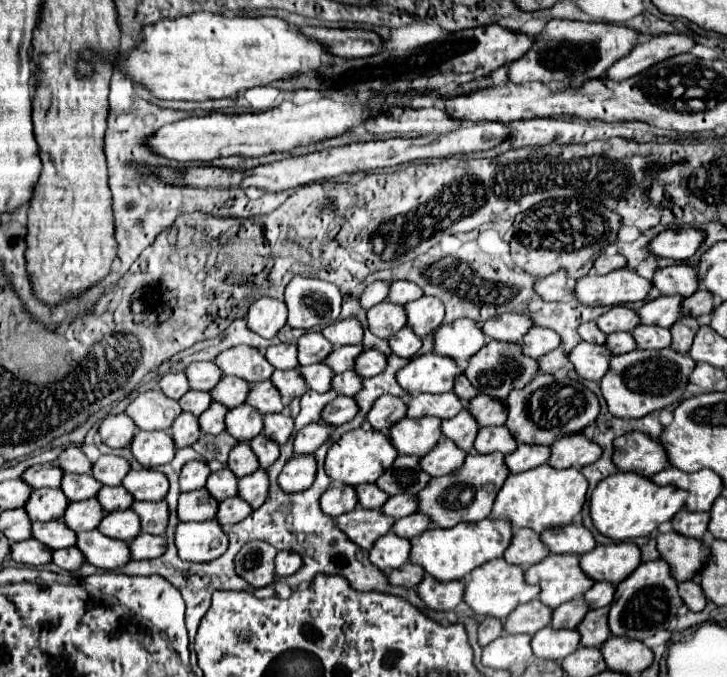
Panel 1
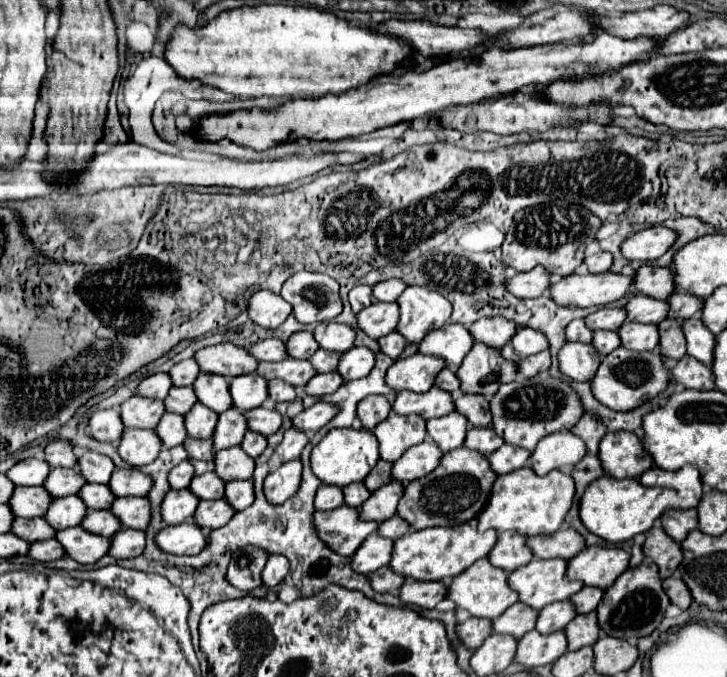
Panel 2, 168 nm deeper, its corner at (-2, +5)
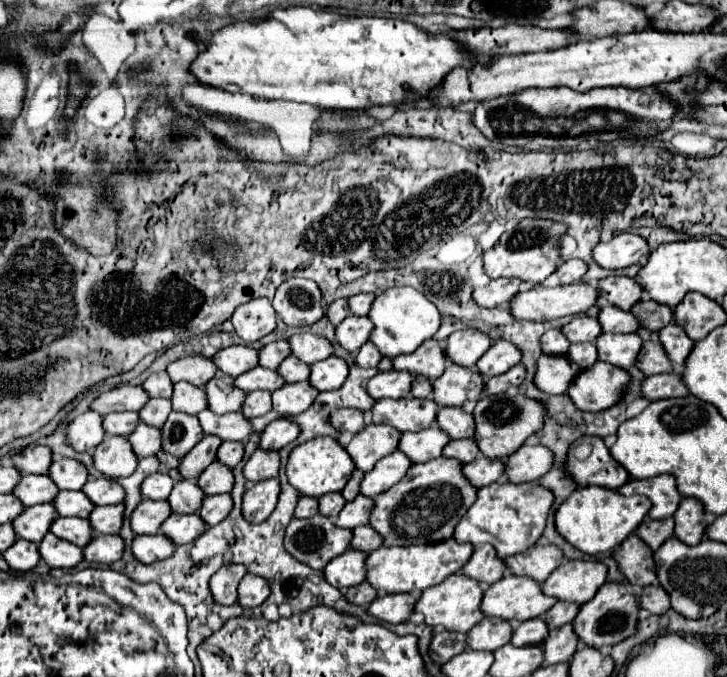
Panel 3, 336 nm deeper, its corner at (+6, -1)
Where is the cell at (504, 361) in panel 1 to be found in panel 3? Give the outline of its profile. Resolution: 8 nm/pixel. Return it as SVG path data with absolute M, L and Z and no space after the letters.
M448 364L444 374L434 380L434 402L438 406L462 406L466 400L478 400L482 396L482 376L468 368Z

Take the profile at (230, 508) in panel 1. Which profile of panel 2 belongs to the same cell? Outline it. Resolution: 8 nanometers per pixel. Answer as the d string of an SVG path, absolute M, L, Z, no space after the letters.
M220 498L220 500L214 500L214 502L202 500L198 504L196 514L194 514L194 522L198 526L202 526L202 528L214 530L214 528L220 528L226 522L230 522L234 514L236 512L234 512L234 508L230 508L230 504L228 504L226 498Z

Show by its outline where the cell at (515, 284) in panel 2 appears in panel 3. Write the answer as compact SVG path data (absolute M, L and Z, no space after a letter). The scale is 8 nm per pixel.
M498 278L490 284L476 288L472 292L472 300L482 308L494 308L494 306L506 306L510 302L510 296L518 294L518 286L522 282L514 278Z

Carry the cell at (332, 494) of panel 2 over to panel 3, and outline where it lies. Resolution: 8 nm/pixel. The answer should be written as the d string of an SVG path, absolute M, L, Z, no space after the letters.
M300 496L294 516L296 518L310 518L314 514L318 514L318 500L310 500L308 496Z

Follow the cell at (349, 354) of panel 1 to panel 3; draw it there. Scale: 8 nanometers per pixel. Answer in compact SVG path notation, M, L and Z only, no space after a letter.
M288 356L276 370L286 382L302 382L306 376L310 376L308 364L302 364L300 360L294 360L294 356Z

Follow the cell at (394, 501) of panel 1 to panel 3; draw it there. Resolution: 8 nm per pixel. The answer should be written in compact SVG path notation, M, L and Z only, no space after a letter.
M358 494L352 502L346 502L346 506L342 508L342 512L338 514L334 524L338 528L348 528L348 530L368 524L368 520L370 520L370 504L372 504L372 498Z

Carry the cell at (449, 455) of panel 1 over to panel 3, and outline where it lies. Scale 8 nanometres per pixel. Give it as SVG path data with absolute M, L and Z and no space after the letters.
M392 452L384 456L382 460L376 462L376 466L370 472L364 474L360 482L360 494L372 498L376 494L386 492L386 488L402 480L402 476L406 474L406 468L410 468L410 460L406 460L402 452Z

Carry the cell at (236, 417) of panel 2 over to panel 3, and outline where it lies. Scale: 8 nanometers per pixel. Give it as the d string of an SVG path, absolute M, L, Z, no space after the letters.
M204 436L178 464L178 472L184 480L196 480L206 468L208 464L214 462L214 452L218 450L218 444L222 440L218 440L216 436Z

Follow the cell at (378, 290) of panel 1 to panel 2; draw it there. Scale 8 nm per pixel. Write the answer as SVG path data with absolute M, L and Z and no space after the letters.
M360 284L360 286L356 286L356 288L350 290L348 298L350 298L352 310L354 310L354 312L360 312L360 310L364 310L366 306L372 304L372 286Z

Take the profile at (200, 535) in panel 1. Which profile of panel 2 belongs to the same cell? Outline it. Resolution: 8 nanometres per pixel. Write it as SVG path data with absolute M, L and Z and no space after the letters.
M182 522L174 526L164 526L156 538L158 546L170 554L200 554L208 546L208 530L200 528L196 522Z

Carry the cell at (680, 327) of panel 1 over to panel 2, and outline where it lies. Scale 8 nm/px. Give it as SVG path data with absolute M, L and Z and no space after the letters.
M662 320L658 324L660 328L660 346L662 354L666 358L680 360L686 354L686 338L682 334L680 322L678 320Z

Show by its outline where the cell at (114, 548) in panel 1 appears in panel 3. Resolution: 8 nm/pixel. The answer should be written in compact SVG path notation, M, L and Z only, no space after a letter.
M46 534L38 544L40 558L50 568L74 568L82 560L82 550L74 544L66 544L66 540L58 540L56 536Z

